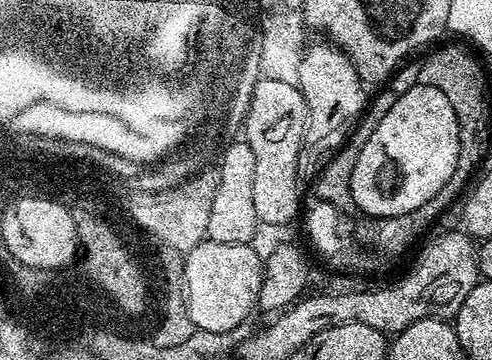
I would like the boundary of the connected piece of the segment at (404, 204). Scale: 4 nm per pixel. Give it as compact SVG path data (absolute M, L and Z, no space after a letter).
M413 85L406 94L394 98L391 110L380 119L372 131L364 151L350 174L350 193L358 208L367 217L399 217L416 211L428 199L432 199L452 179L452 171L458 166L458 120L448 95L434 85Z

